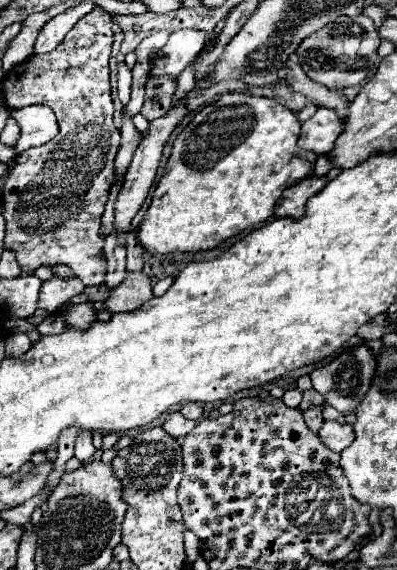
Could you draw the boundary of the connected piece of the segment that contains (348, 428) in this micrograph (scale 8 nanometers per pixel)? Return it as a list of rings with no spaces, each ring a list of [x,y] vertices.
[[[326,421],[322,425],[322,429],[318,431],[322,443],[330,449],[330,451],[344,451],[348,445],[352,445],[354,441],[354,431],[352,425],[348,423],[338,423],[338,421]]]

